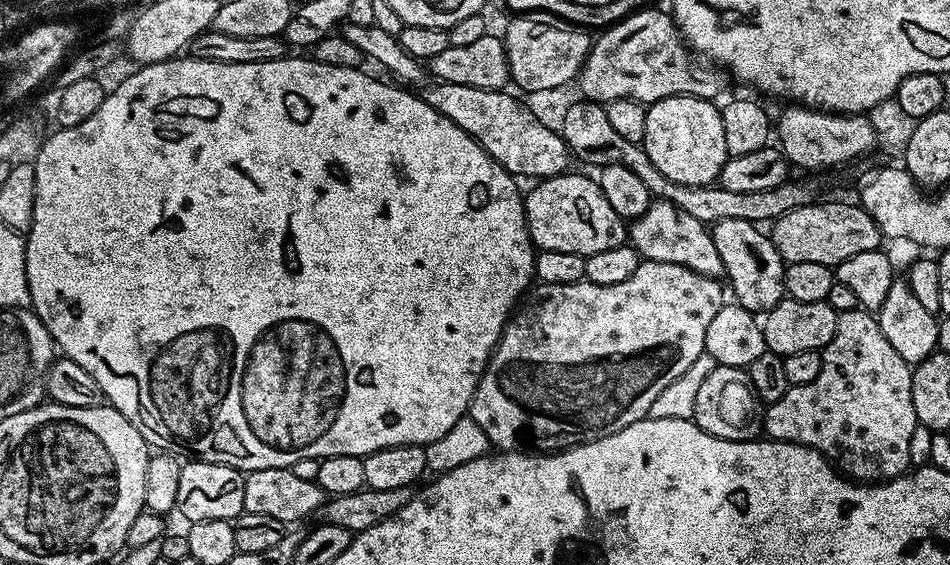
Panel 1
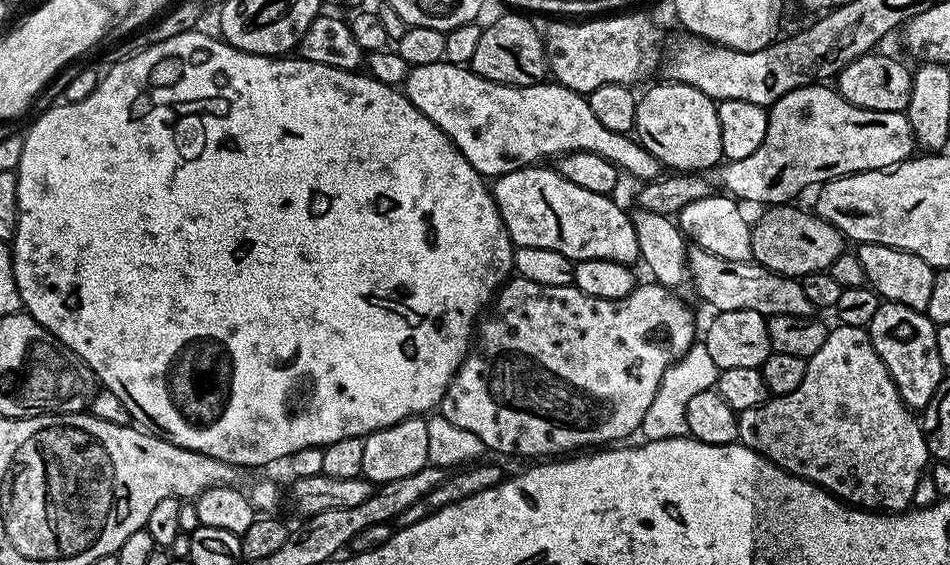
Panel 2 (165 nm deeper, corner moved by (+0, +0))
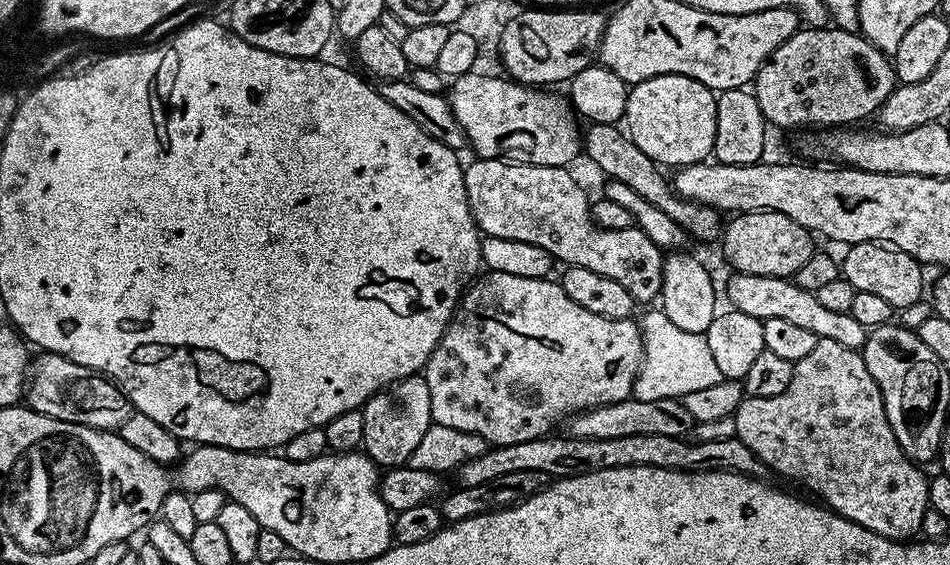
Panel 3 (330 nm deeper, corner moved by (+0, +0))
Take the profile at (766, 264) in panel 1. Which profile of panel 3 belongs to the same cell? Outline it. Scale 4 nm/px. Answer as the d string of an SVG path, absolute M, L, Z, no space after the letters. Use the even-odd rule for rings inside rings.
M591 123L582 136L582 148L585 157L588 156L606 175L607 179L623 182L634 190L634 194L642 194L650 206L658 206L658 210L664 211L678 226L684 228L689 237L696 240L716 240L722 236L722 216L717 209L696 204L693 200L683 200L676 195L673 185L663 176L656 161L651 160L638 146L633 143L631 137L617 125Z

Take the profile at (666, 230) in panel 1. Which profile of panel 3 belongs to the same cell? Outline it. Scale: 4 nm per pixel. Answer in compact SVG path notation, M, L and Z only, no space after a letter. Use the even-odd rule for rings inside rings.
M745 272L733 277L728 284L728 300L735 311L750 314L762 321L770 318L787 318L790 323L813 332L817 340L833 340L847 348L863 349L869 329L864 328L862 322L858 322L849 312L837 314L827 306L822 306L815 292L802 290L802 286L798 286L795 279L783 276L759 276Z

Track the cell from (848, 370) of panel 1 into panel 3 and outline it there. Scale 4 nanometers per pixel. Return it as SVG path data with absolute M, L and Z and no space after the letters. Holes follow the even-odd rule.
M817 340L814 350L810 350L810 354L806 354L806 358L795 361L795 366L794 378L790 378L790 386L786 386L786 390L782 390L782 394L774 394L774 398L754 398L750 396L736 407L734 417L734 423L736 423L735 439L741 440L746 446L750 446L754 455L768 467L769 473L775 474L777 472L778 475L785 476L786 479L793 480L796 484L805 484L814 495L821 496L821 498L816 498L823 501L827 507L839 516L854 521L858 526L862 526L882 538L890 538L897 542L908 542L919 537L921 535L921 533L919 534L920 527L924 524L924 515L929 515L930 512L928 507L929 477L924 476L925 469L916 461L910 460L902 450L898 438L894 438L894 430L886 418L886 406L882 402L882 390L878 390L878 382L874 382L870 370L866 370L863 355L857 349L841 346L833 340Z

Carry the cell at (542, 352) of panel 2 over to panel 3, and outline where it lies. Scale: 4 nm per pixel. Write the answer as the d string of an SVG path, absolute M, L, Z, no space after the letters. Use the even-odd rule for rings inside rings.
M488 272L481 275L460 297L452 321L446 326L438 346L434 346L422 375L430 390L430 410L434 424L450 426L450 430L466 430L470 434L478 434L489 445L503 446L530 442L539 436L549 435L555 429L552 428L555 424L562 423L563 425L565 421L577 414L583 414L593 408L605 408L608 404L629 399L643 360L644 340L640 337L640 326L635 319L610 320L602 318L602 314L590 314L590 310L578 306L578 302L569 298L563 283L556 281L555 284L552 278L539 280L538 278L518 278L518 274Z

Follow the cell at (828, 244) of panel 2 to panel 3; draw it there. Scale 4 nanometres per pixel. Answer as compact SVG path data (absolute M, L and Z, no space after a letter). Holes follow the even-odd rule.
M741 212L723 225L722 245L728 264L737 273L759 276L795 277L796 271L804 265L814 251L813 233L806 231L794 218L777 212Z

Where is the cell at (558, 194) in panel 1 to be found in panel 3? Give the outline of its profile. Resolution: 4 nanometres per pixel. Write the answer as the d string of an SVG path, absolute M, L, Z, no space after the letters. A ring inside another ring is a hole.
M479 158L473 159L473 164L470 163L464 169L464 181L466 182L466 198L468 199L468 205L470 206L470 210L472 211L472 217L476 220L476 226L480 229L481 233L484 236L493 236L494 238L514 238L514 242L530 242L534 246L542 246L542 250L546 250L548 253L551 254L553 258L557 261L561 260L561 265L564 266L571 266L573 268L585 268L586 270L594 270L594 274L602 274L605 278L614 278L614 282L619 282L623 286L625 290L630 290L630 294L632 295L633 301L640 302L640 300L652 300L655 301L660 294L660 287L664 282L663 278L663 270L664 270L664 258L665 253L659 248L657 244L654 242L650 242L650 238L646 235L642 229L638 227L630 227L626 230L606 230L605 228L600 228L596 223L592 221L592 206L590 203L590 196L587 196L584 193L584 188L582 185L579 184L578 181L575 180L574 177L571 176L571 171L568 168L555 168L554 166L534 166L533 164L510 164L506 160L481 160Z

